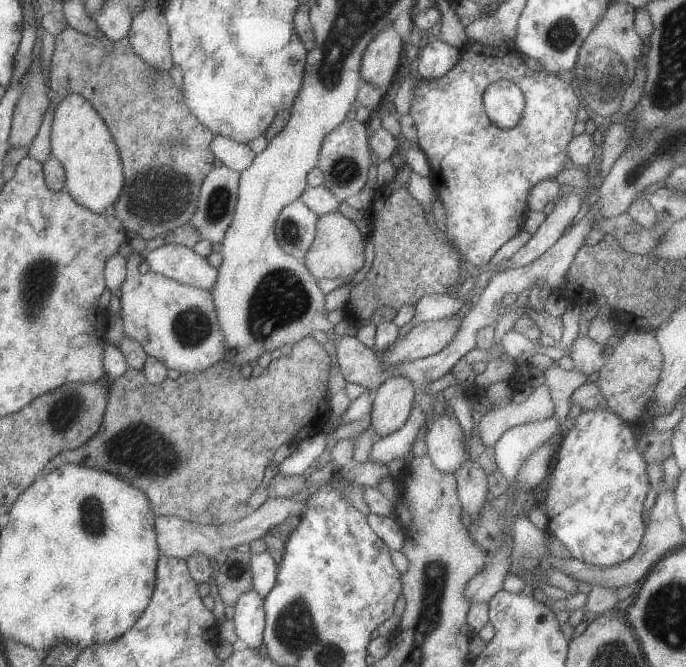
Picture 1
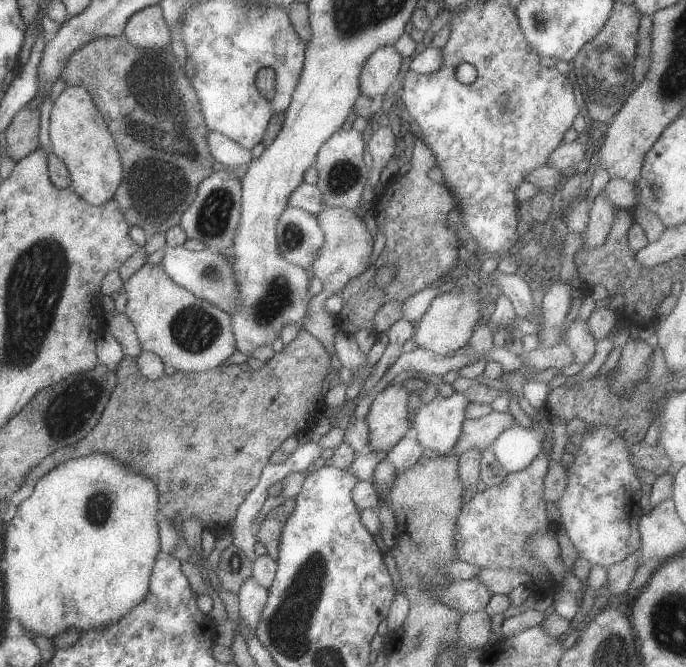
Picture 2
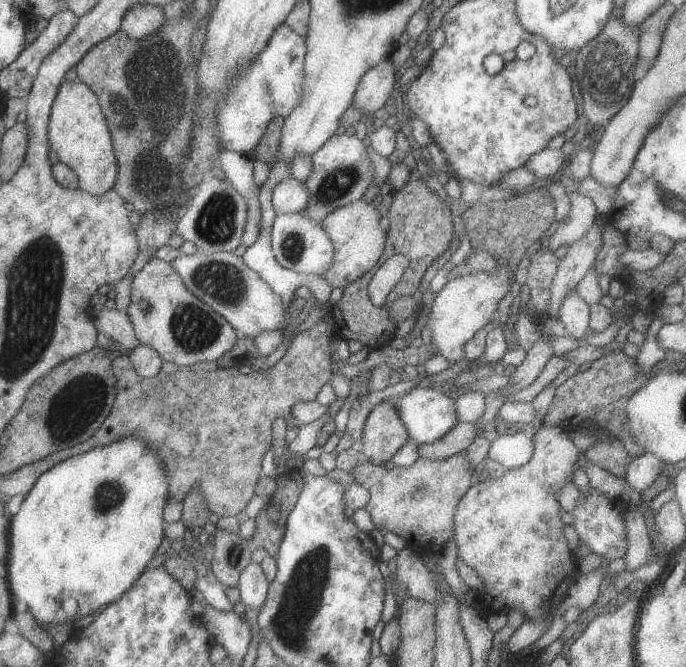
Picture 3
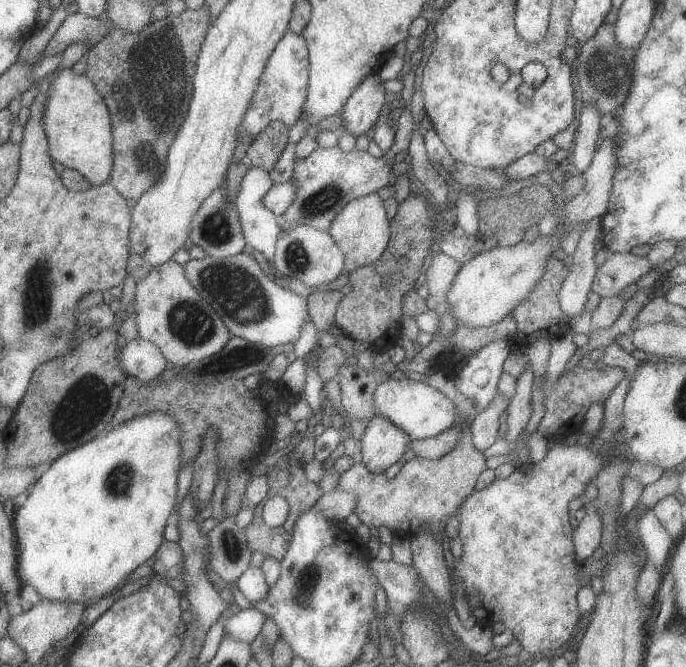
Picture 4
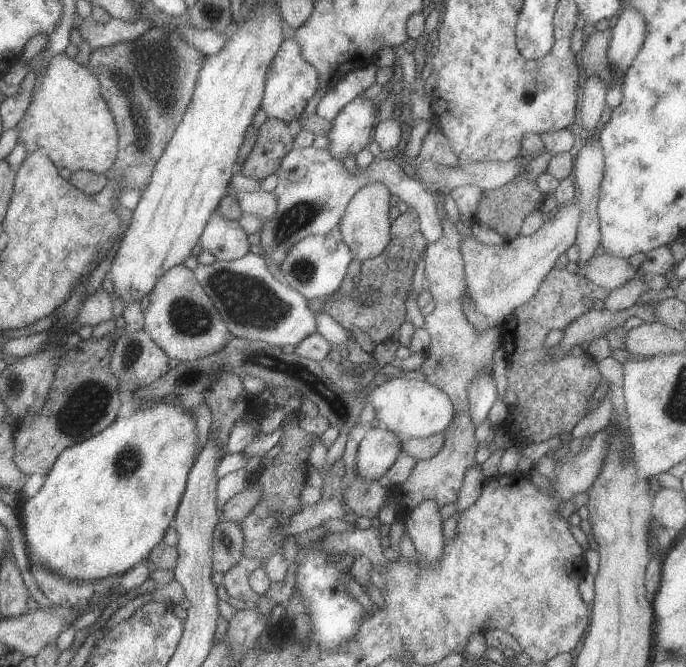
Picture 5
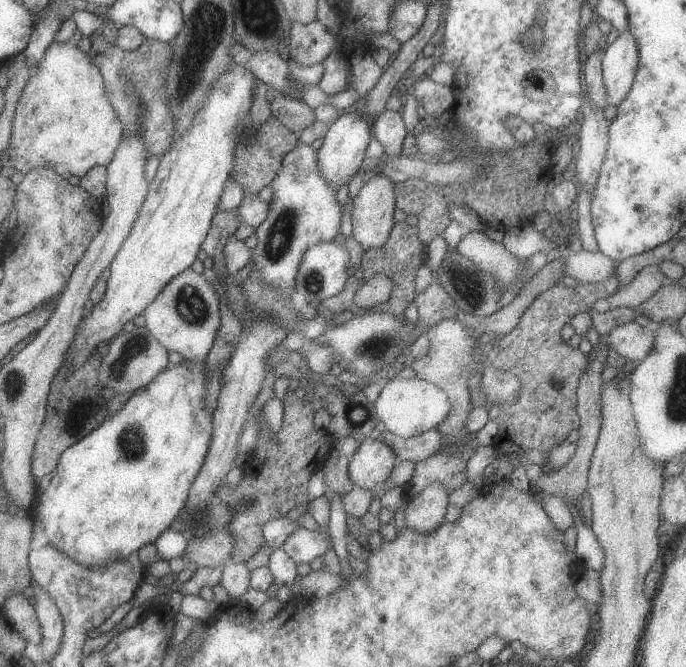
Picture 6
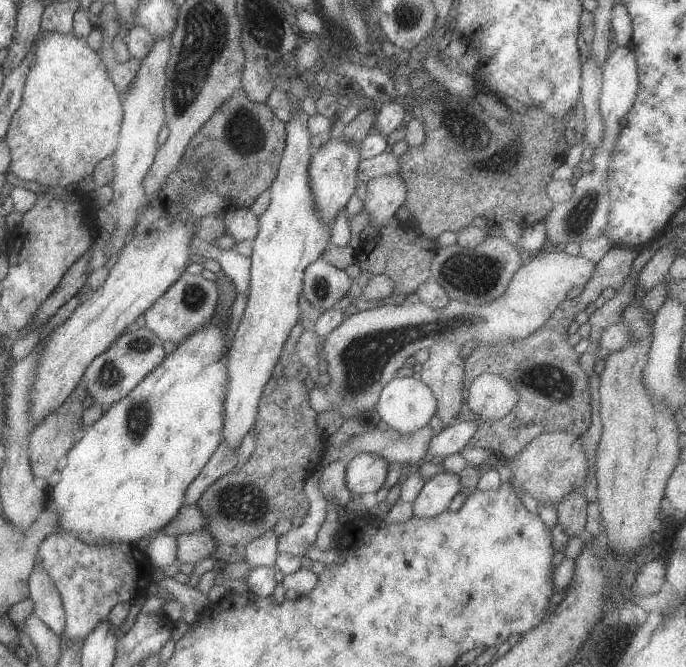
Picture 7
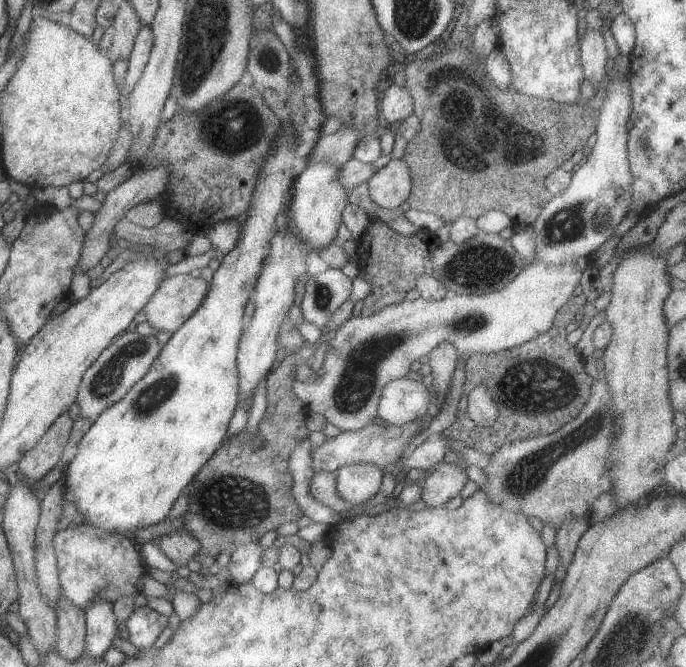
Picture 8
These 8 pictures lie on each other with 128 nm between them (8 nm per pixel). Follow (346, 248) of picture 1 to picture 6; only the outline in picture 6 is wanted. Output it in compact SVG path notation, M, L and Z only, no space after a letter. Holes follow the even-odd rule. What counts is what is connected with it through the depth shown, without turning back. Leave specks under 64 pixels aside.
M378 174L363 184L358 196L353 200L350 221L353 227L349 234L361 244L365 252L368 249L382 247L389 240L391 230L395 225L396 207L395 184L386 175Z

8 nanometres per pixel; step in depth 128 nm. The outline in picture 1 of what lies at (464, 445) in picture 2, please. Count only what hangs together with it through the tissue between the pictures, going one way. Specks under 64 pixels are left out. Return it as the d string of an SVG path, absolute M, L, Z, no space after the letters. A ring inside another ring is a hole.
M544 383L534 388L528 400L522 404L510 403L505 407L490 409L479 422L479 435L487 447L494 447L499 436L509 428L543 421L555 416L555 404L550 387Z

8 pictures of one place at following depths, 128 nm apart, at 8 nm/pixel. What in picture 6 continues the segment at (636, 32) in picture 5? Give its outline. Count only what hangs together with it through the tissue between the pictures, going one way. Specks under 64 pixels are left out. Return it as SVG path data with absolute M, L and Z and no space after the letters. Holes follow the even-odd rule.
M624 31L610 46L606 46L603 62L603 81L606 104L618 106L633 87L639 69L639 50L632 33Z

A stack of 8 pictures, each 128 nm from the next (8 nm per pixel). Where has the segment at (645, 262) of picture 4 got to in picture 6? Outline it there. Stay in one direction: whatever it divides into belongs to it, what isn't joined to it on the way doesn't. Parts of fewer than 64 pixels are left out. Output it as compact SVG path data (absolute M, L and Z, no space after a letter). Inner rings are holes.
M565 251L562 259L563 276L570 276L578 283L602 283L614 273L616 267L616 262L602 251Z

